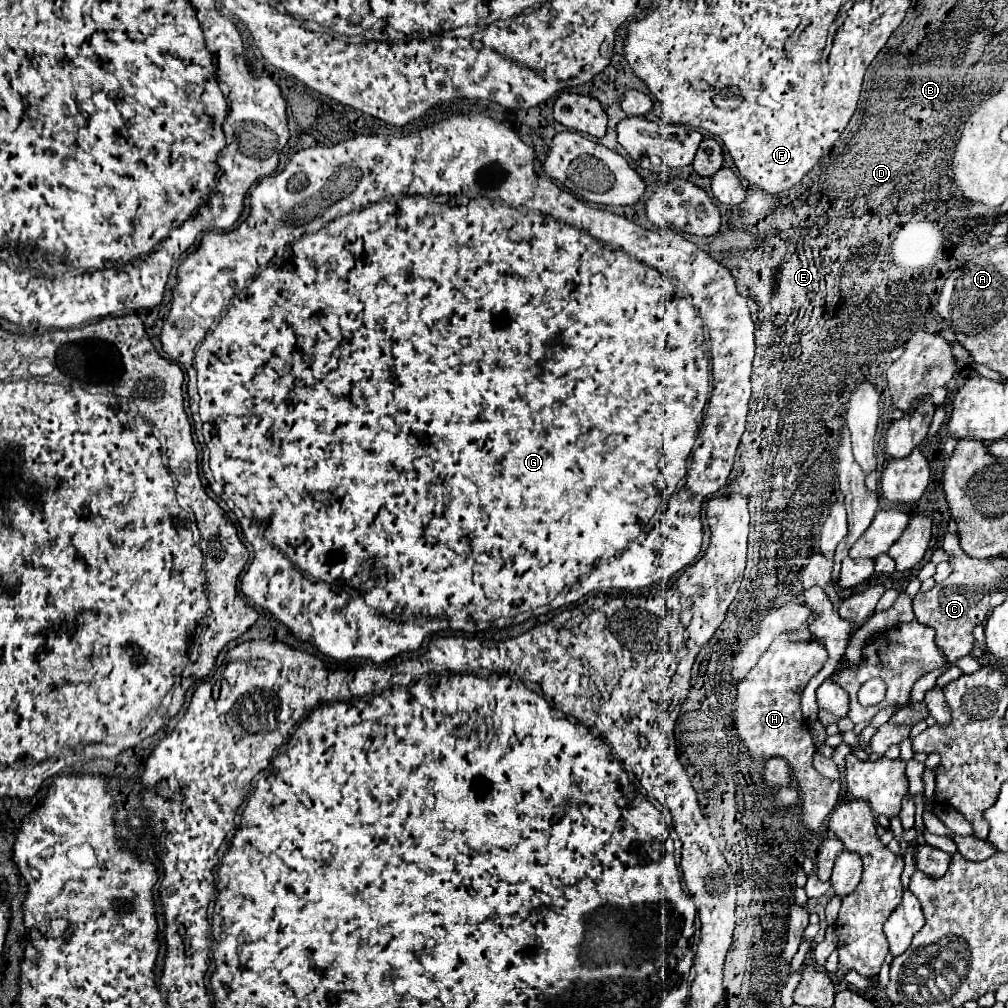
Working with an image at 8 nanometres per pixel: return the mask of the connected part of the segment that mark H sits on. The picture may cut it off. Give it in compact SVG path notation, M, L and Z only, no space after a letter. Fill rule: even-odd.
M778 636L778 640L774 640L770 648L760 656L758 664L737 684L734 698L738 714L738 736L746 740L746 748L750 752L748 758L752 756L756 764L762 764L770 756L780 756L790 764L794 782L802 798L802 806L794 810L794 816L800 816L804 828L812 832L822 826L828 810L836 806L840 782L824 778L812 766L816 748L812 746L808 726L804 726L798 690L802 684L808 684L808 680L824 666L826 656L828 652L816 640L812 640L810 644L790 644L784 636ZM794 660L802 660L802 666L794 666Z

